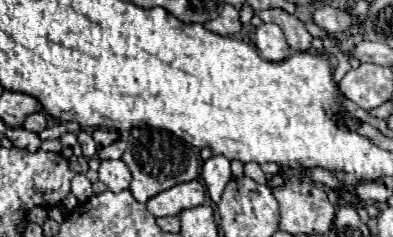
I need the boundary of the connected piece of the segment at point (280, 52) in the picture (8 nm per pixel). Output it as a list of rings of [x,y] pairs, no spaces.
[[[262,24],[260,28],[256,28],[254,34],[250,36],[250,42],[258,48],[264,60],[280,62],[292,56],[292,50],[288,48],[286,38],[276,24]]]

